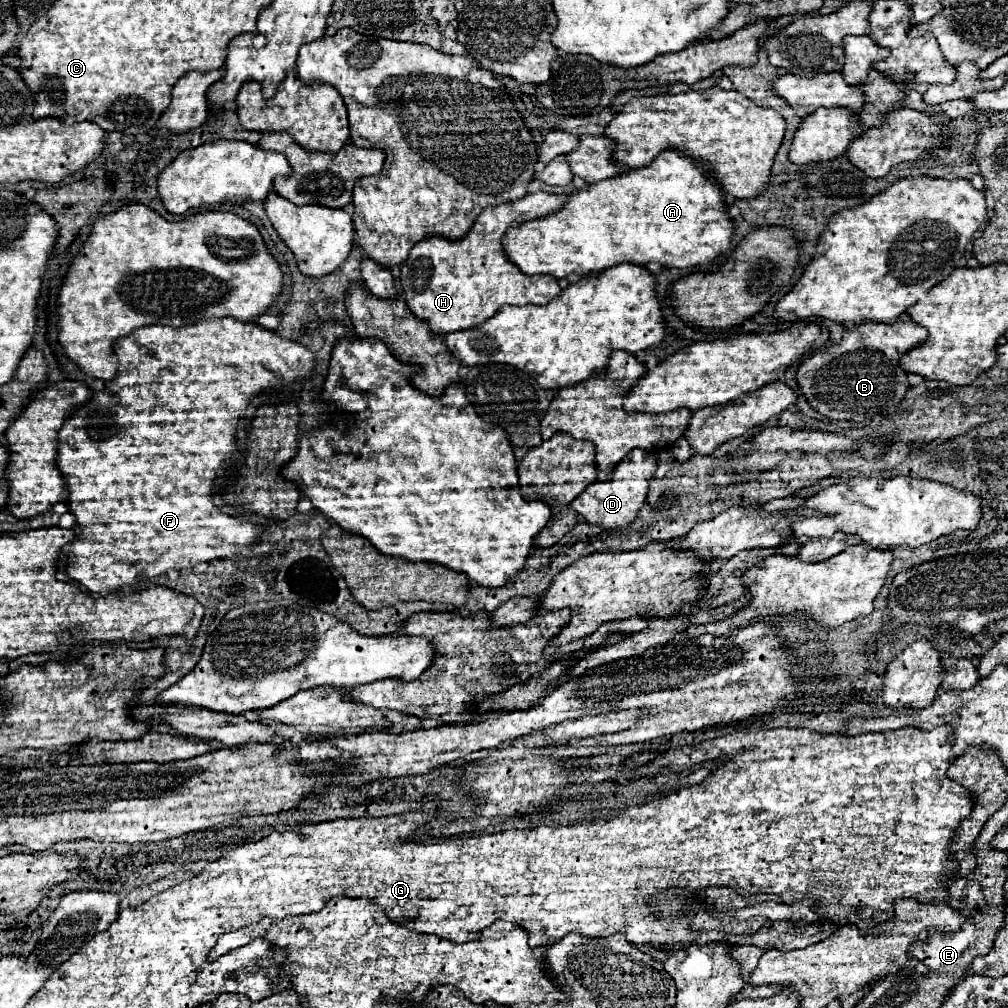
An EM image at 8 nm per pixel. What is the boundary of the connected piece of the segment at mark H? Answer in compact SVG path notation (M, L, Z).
M534 192L516 202L486 208L474 228L458 242L450 242L440 236L426 238L412 248L406 262L400 266L400 286L406 296L406 304L416 318L424 318L432 334L448 334L468 330L490 316L494 316L506 304L548 304L560 296L562 288L556 278L540 274L528 276L506 256L502 238L508 228L522 226L534 218L550 216L564 206L566 198L550 192Z

